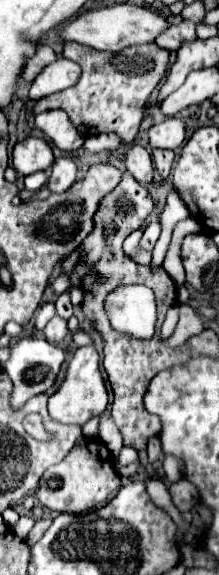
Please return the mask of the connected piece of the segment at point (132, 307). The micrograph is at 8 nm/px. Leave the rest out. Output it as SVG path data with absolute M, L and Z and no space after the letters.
M120 286L106 300L106 312L115 330L134 336L152 338L156 322L154 292L146 286Z

